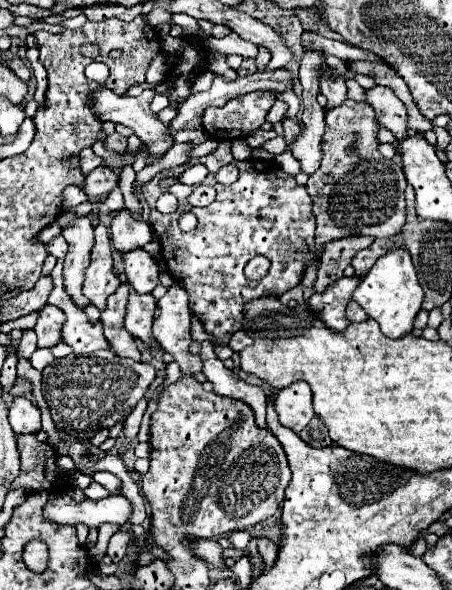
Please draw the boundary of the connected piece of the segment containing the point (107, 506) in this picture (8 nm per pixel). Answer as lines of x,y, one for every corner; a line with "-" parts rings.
67,492
51,494
45,508
43,518
57,524
87,524
99,528
105,522
125,524
131,514
131,504
123,496
111,496
105,500
83,500
75,502

